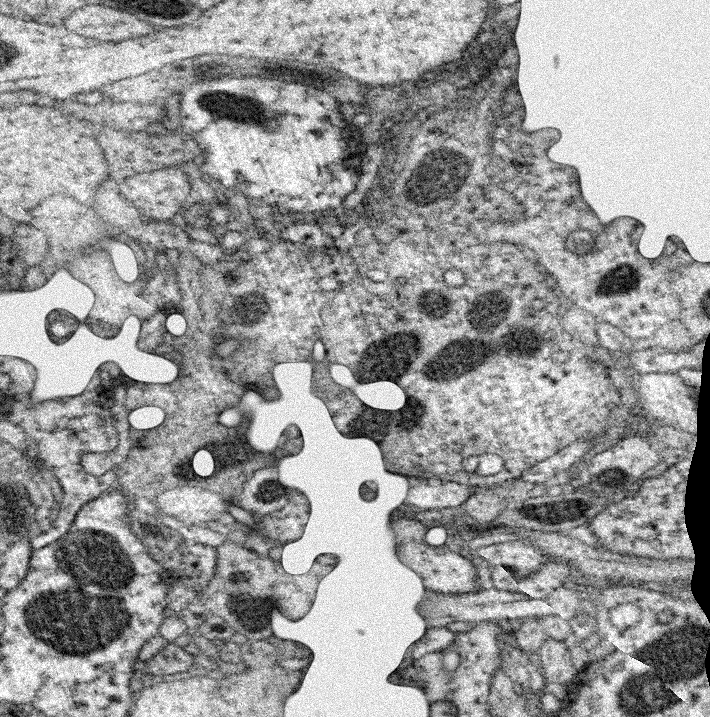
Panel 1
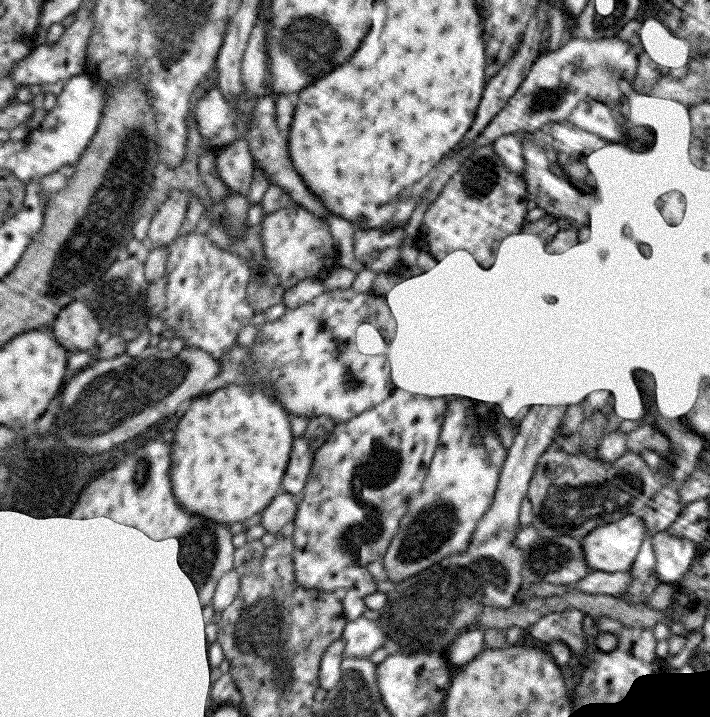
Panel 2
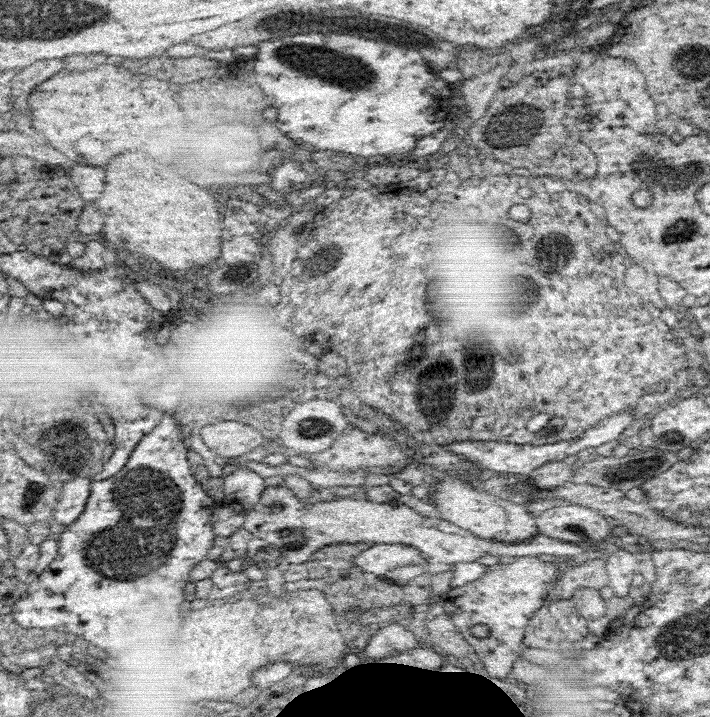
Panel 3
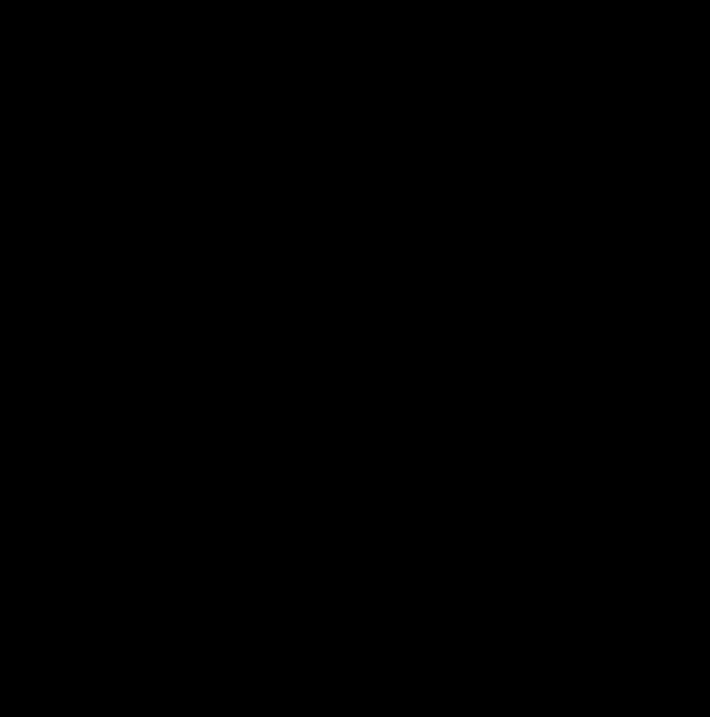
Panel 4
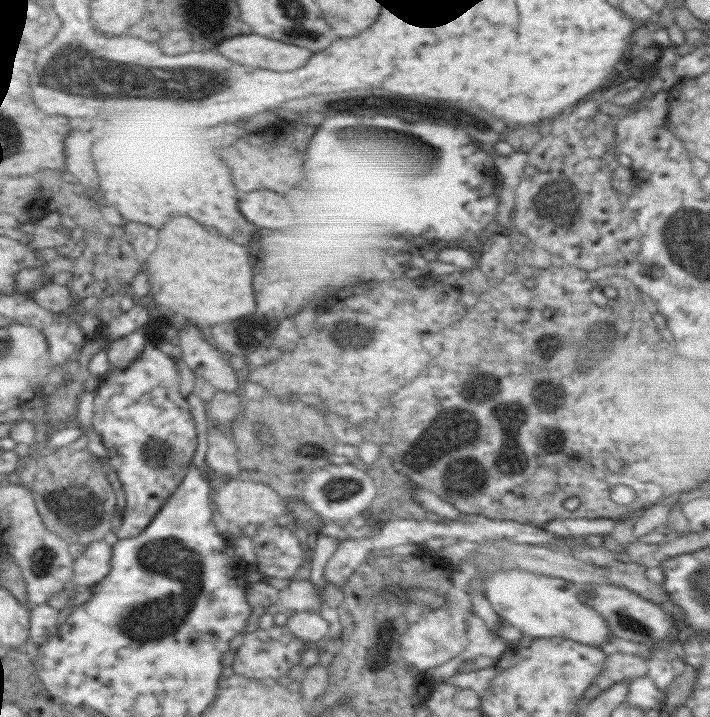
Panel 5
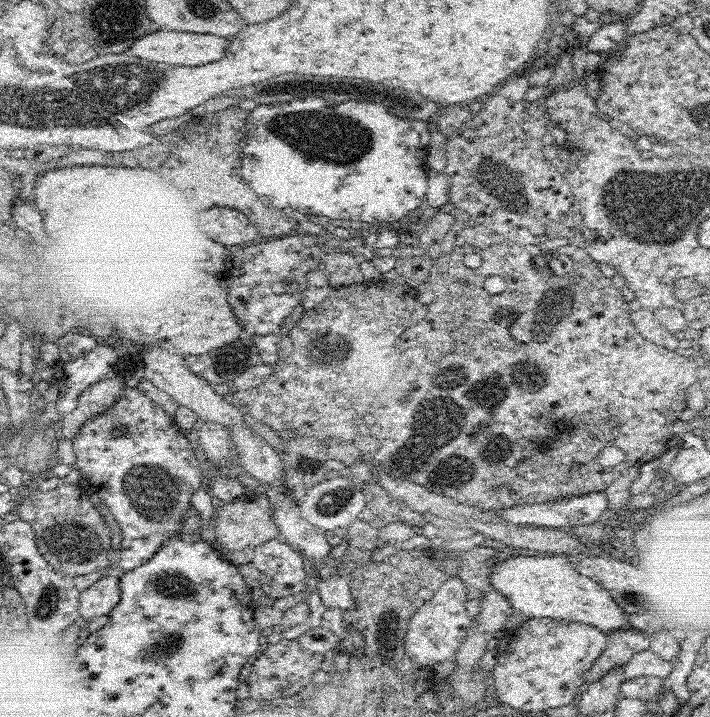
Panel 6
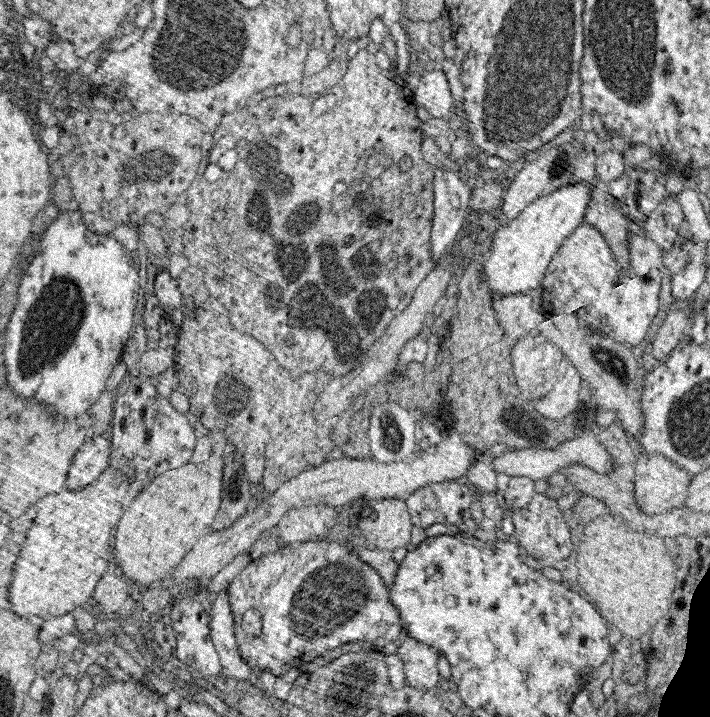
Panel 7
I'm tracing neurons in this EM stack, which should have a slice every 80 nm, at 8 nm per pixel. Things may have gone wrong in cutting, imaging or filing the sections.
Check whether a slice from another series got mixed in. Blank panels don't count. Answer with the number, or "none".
2

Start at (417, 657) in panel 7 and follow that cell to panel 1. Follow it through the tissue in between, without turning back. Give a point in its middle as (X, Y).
(12, 571)

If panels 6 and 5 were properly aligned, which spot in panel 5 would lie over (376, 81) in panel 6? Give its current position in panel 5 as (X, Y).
(457, 102)

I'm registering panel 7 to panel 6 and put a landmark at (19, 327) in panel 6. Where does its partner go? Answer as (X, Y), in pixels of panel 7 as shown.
(133, 678)

